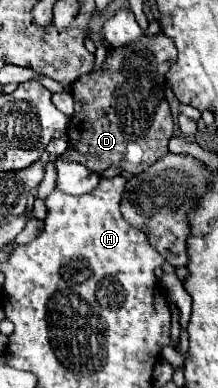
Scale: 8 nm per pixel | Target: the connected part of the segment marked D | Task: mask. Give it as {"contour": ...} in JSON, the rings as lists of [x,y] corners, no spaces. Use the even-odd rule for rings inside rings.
{"contour":[[[164,34],[152,40],[142,38],[132,46],[110,48],[98,72],[86,74],[72,84],[76,106],[68,126],[68,150],[62,160],[80,162],[92,172],[122,166],[130,174],[140,174],[165,156],[169,152],[174,121],[162,90],[166,86],[170,60],[174,58],[176,46]]]}

